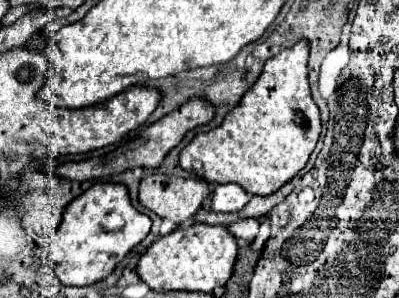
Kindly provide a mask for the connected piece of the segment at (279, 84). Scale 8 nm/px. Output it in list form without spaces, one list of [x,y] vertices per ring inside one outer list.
[[[306,41],[268,59],[260,79],[224,123],[214,131],[198,133],[180,153],[180,167],[204,181],[236,183],[262,197],[288,183],[308,163],[320,135],[320,109],[310,95],[306,63]]]

